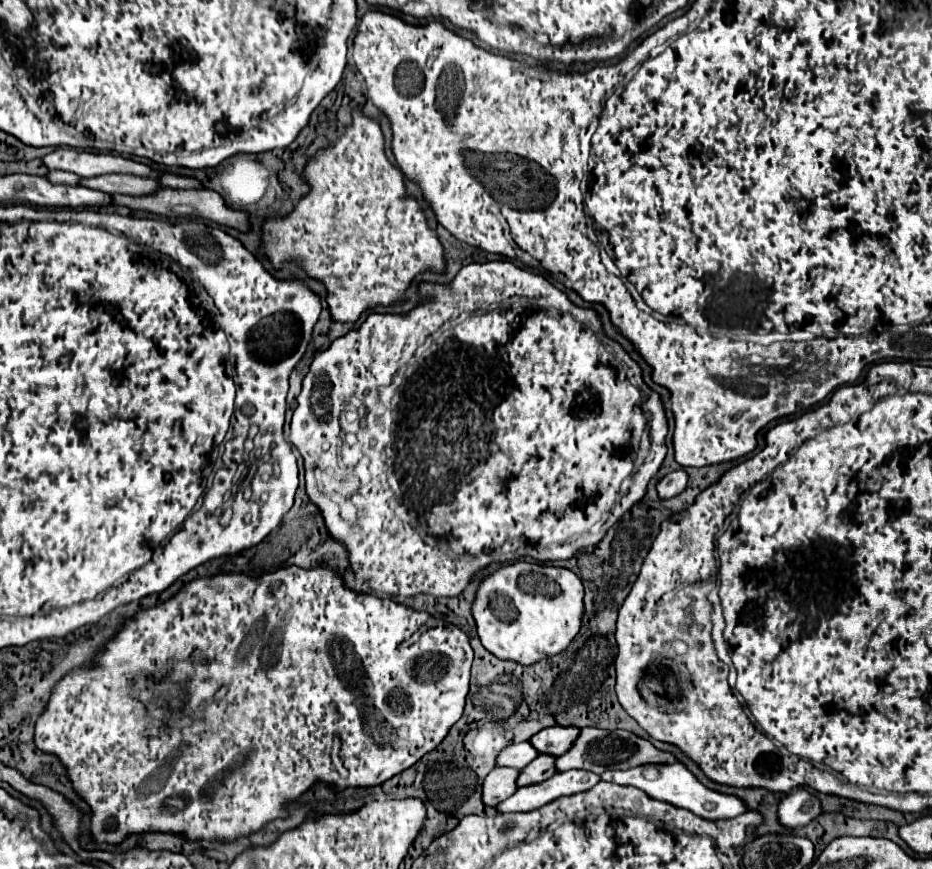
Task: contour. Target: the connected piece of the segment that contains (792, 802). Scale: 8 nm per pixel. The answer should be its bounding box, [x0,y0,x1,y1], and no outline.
[779,789,823,829]

